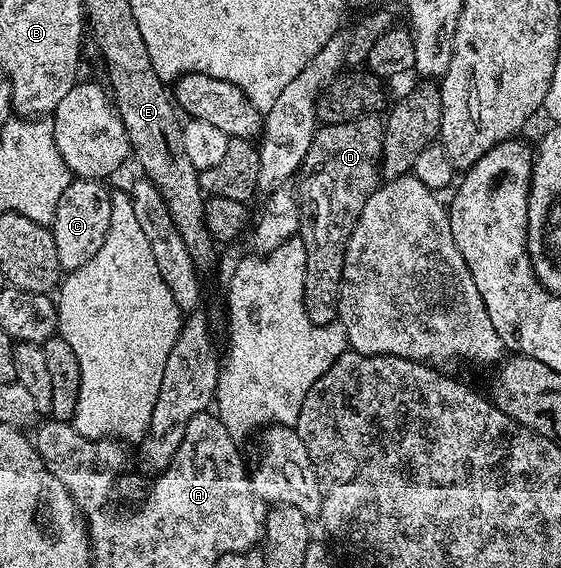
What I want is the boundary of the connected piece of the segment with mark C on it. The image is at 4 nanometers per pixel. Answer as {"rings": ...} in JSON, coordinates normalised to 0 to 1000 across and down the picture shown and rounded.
{"rings":[[[125,317],[119,336],[105,343],[105,364],[98,364],[94,380],[94,419],[98,437],[105,442],[105,463],[111,475],[128,477],[148,470],[184,435],[184,421],[191,421],[191,400],[198,400],[198,350],[201,340],[185,317],[155,319]]]}

